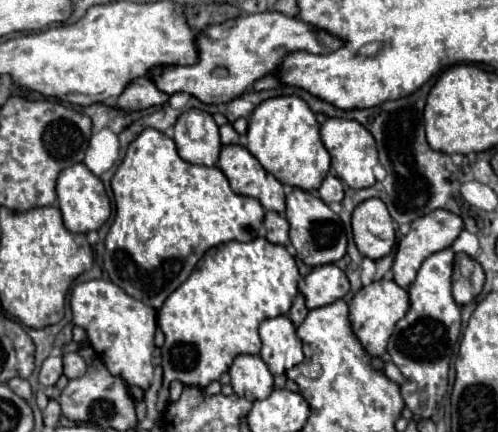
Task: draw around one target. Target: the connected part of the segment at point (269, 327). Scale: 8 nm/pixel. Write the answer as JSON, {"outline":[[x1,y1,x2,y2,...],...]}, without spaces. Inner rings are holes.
{"outline":[[287,316,263,320,259,326,259,336,263,342,259,356,271,374,285,374,303,362,301,340,297,338,295,326]]}

